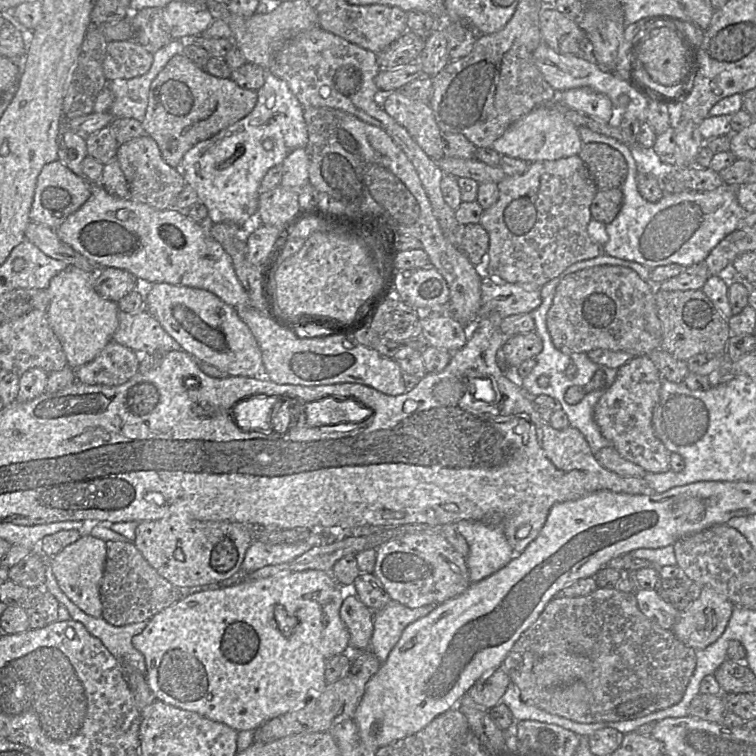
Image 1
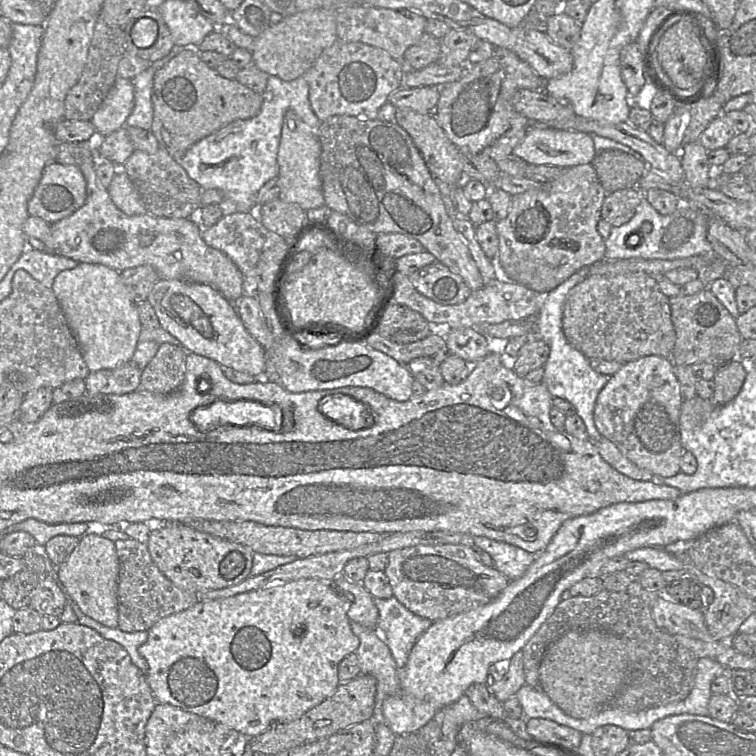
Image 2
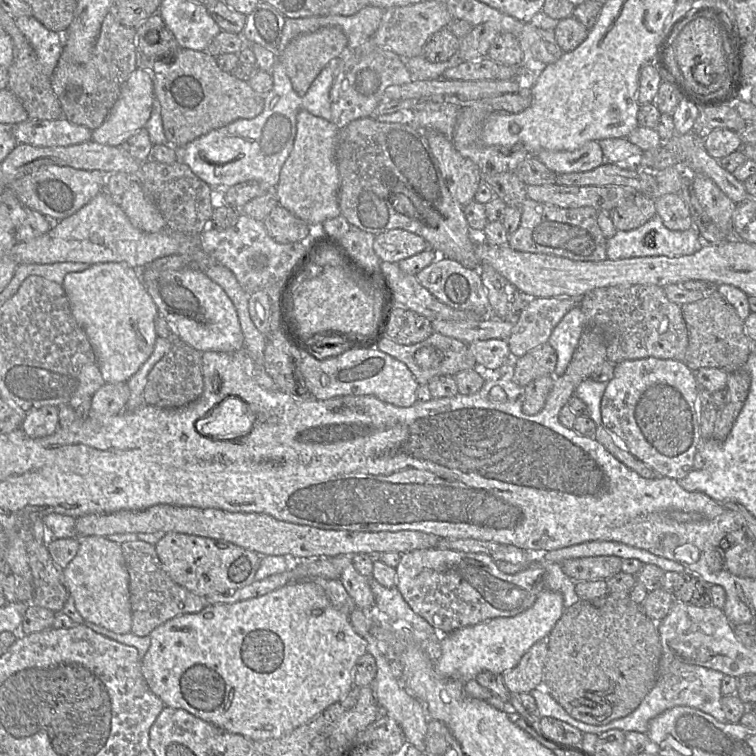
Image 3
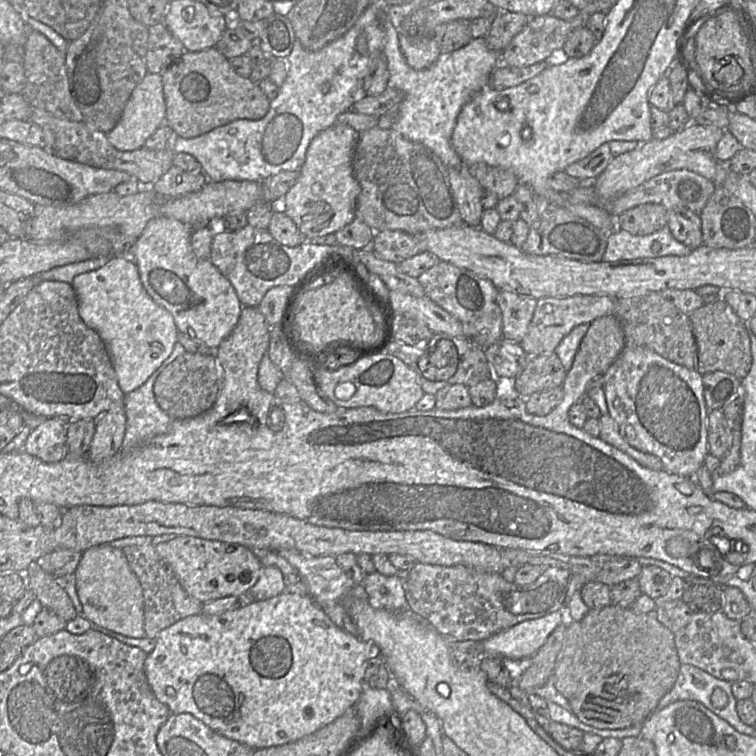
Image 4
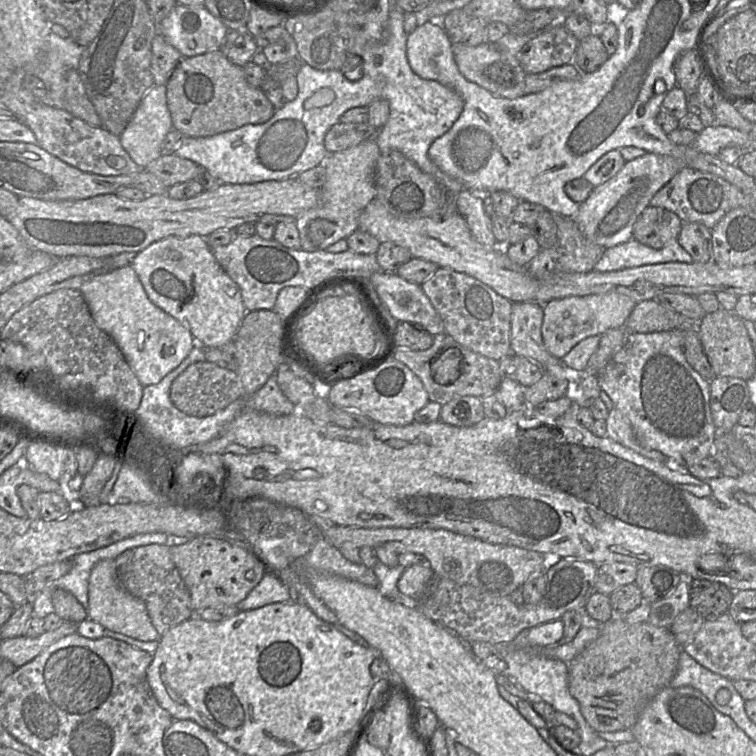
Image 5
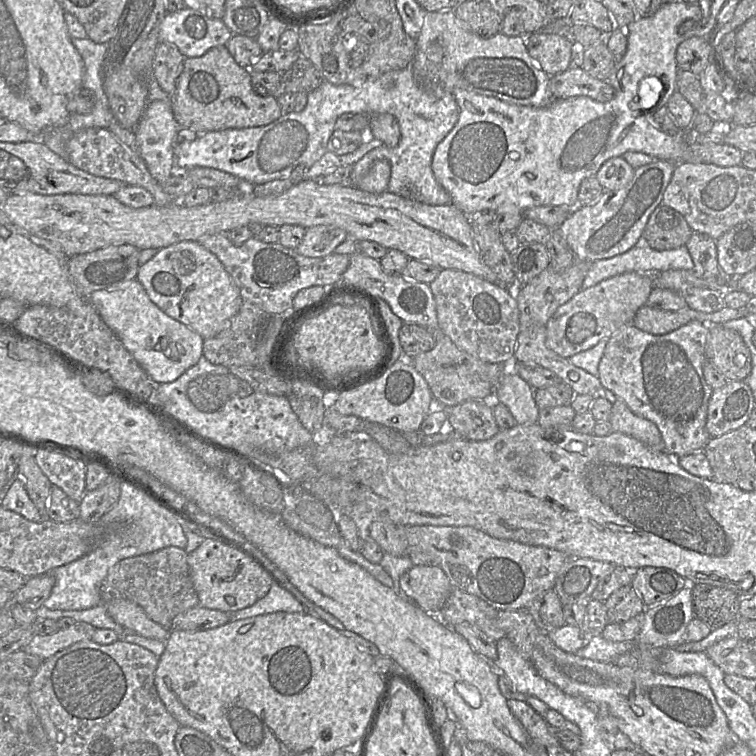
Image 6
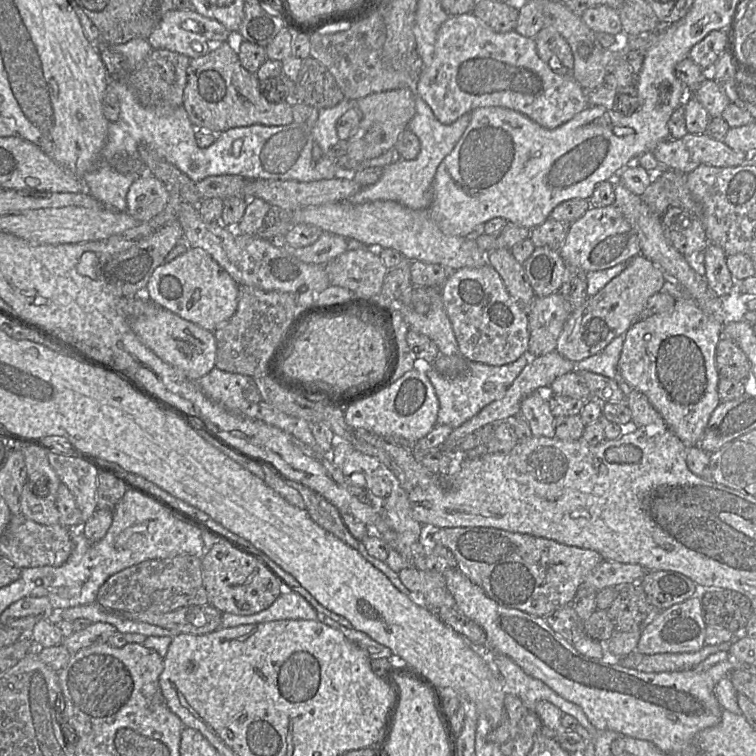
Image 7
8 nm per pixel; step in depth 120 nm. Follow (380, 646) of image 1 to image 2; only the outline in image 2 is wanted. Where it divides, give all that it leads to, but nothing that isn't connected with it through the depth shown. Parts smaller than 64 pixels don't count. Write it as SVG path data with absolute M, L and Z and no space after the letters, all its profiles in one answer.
M395 596L374 598L374 603L379 611L374 629L389 647L397 667L402 669L415 643L429 629L432 621L412 613Z

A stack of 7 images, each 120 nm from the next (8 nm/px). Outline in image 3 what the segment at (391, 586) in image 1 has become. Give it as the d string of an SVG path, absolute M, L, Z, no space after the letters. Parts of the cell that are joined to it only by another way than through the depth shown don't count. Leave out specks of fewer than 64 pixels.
M439 548L403 553L395 570L396 587L406 603L445 635L493 618L513 617L529 609L543 590L545 572L543 566L531 566L516 574L505 574L487 554Z

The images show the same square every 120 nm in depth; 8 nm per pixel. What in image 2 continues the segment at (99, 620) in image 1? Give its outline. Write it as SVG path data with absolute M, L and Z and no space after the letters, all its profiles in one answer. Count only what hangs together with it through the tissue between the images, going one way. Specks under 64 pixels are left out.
M68 597L68 603L72 606L77 618L78 623L81 625L88 626L104 638L113 640L119 643L124 649L128 652L132 662L143 672L147 672L147 662L139 654L138 648L144 644L148 639L148 631L137 631L137 632L124 632L117 628L110 628L105 625L102 625L98 621L90 618L85 615L79 606L72 599Z

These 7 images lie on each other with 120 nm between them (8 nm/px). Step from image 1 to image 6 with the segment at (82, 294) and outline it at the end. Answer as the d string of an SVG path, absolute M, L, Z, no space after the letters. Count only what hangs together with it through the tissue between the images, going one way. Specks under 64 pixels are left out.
M137 279L123 283L118 288L94 291L88 299L105 324L157 383L175 381L203 355L204 338L155 305Z

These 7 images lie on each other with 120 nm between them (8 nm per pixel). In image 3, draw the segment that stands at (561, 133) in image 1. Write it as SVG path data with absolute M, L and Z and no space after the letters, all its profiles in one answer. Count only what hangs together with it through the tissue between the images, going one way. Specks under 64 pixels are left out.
M590 140L574 151L541 150L536 157L556 174L587 172L606 162L596 140Z

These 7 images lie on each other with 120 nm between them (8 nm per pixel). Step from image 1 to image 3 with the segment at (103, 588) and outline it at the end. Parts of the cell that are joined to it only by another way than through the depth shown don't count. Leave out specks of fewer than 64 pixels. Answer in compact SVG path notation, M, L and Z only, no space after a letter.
M136 540L120 545L130 576L131 633L140 637L147 636L153 629L176 616L198 613L205 608L205 597L192 593L170 578L163 569L153 544Z

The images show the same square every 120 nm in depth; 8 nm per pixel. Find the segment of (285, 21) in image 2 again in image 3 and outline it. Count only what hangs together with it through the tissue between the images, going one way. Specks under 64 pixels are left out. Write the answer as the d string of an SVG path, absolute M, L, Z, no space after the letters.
M324 27L295 37L280 54L277 54L277 61L283 66L291 81L293 90L299 96L303 96L322 69L332 59L338 57L346 46L347 37L339 27Z

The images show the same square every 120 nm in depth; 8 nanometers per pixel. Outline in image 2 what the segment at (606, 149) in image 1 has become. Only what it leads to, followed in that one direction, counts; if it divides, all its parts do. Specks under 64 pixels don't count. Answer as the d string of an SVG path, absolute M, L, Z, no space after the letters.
M620 150L597 152L591 164L607 194L637 186L648 167L643 158L636 158Z

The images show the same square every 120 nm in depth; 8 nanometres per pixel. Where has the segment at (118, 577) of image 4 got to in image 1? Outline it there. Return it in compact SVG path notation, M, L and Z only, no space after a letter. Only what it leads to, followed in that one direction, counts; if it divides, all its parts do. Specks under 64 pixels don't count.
M82 535L50 559L53 574L66 596L83 612L93 617L102 617L100 584L107 557L106 542L100 538Z

